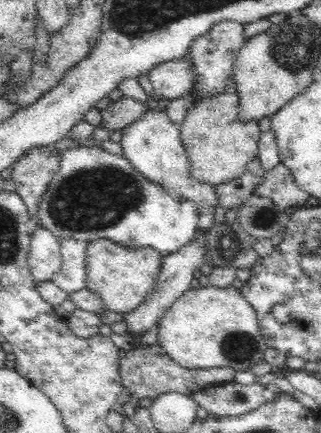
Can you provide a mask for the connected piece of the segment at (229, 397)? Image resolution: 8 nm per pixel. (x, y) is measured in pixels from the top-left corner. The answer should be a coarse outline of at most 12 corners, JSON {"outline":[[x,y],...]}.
{"outline":[[236,382],[195,392],[214,416],[240,416],[280,392],[271,383]]}

